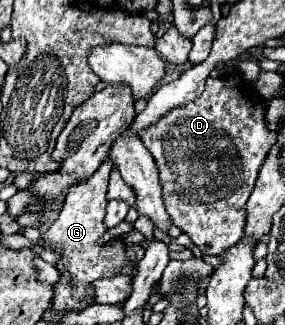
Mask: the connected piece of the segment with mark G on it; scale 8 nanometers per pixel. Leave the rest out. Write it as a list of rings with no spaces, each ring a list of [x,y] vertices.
[[[107,157],[89,179],[73,185],[65,197],[59,217],[43,235],[43,249],[59,253],[59,261],[55,265],[59,271],[59,281],[53,285],[55,301],[51,309],[83,309],[83,305],[91,305],[91,281],[117,275],[125,265],[129,265],[125,255],[127,245],[119,237],[103,245],[97,243],[107,233],[107,227],[103,225],[103,213],[107,207],[105,193],[111,167],[113,163]]]

